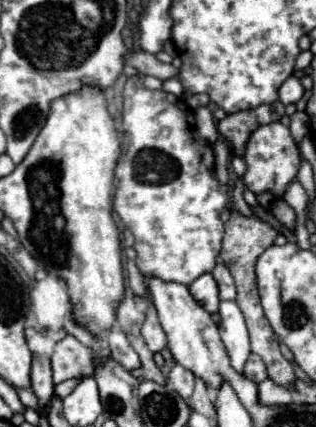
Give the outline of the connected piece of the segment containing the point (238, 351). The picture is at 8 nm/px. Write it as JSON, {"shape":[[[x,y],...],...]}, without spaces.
{"shape":[[[221,301],[219,305],[219,315],[221,315],[221,325],[219,325],[219,335],[225,345],[225,351],[231,359],[231,367],[243,375],[245,361],[251,353],[249,347],[249,333],[245,327],[245,319],[241,309],[237,307],[235,301]]]}

